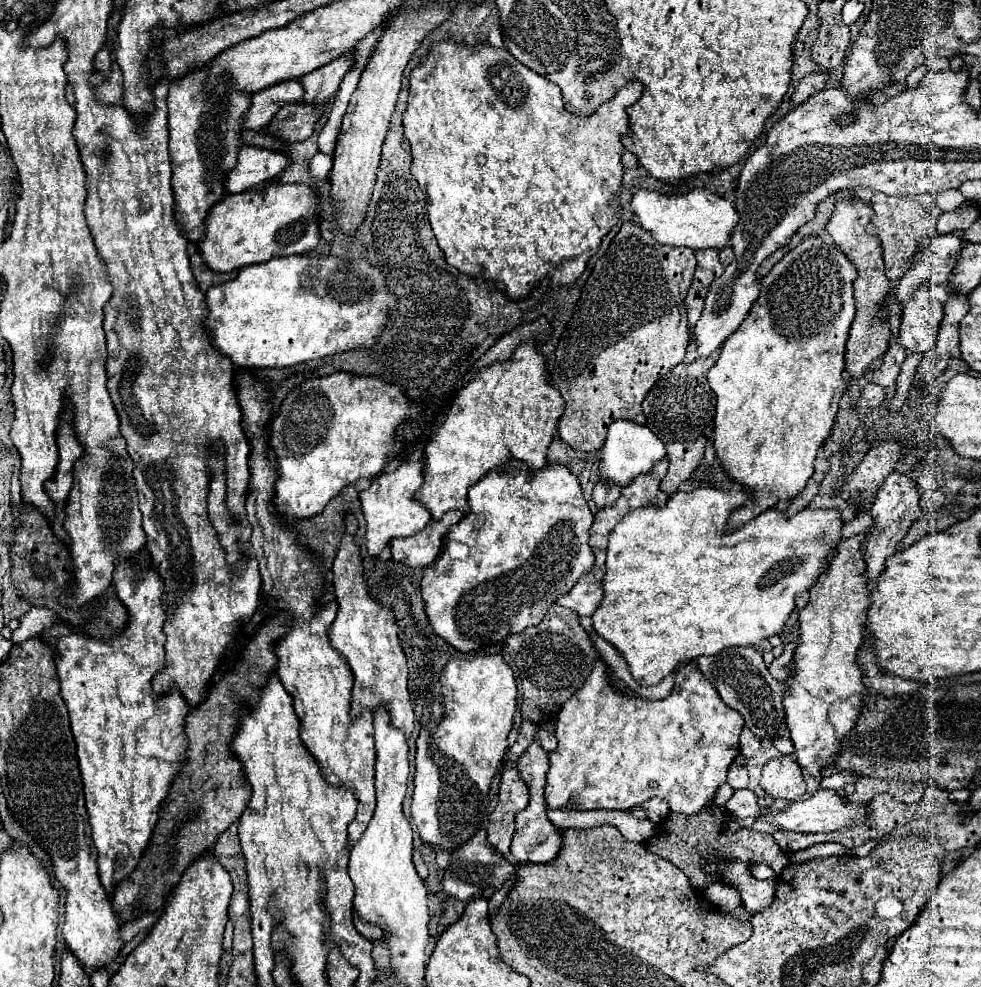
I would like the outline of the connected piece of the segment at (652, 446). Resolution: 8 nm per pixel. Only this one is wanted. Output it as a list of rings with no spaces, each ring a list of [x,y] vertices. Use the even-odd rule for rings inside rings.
[[[615,421],[609,427],[607,433],[607,441],[601,449],[601,463],[599,463],[599,477],[603,481],[609,481],[611,485],[619,485],[625,487],[631,483],[633,477],[641,475],[641,473],[649,473],[653,469],[653,465],[665,455],[665,445],[659,441],[659,437],[655,437],[651,433],[649,427],[645,425],[637,425],[633,421]]]

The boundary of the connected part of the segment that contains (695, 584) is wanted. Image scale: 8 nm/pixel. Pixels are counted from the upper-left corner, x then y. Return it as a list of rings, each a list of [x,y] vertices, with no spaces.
[[[699,487],[693,491],[677,491],[675,495],[669,497],[665,505],[645,505],[639,507],[631,513],[627,513],[611,531],[609,535],[609,551],[607,551],[607,571],[603,577],[603,601],[599,603],[597,611],[591,615],[593,619],[593,629],[597,631],[599,637],[603,637],[607,643],[611,643],[627,661],[629,673],[641,687],[651,687],[657,685],[661,679],[665,679],[679,663],[691,661],[699,655],[707,653],[719,653],[725,647],[733,645],[757,645],[763,639],[769,639],[773,635],[779,635],[785,621],[789,619],[791,611],[795,609],[795,595],[803,589],[811,589],[817,581],[817,577],[823,573],[823,567],[827,559],[833,555],[837,543],[841,541],[841,511],[837,509],[803,509],[795,517],[785,519],[783,513],[777,509],[767,509],[765,513],[757,515],[755,519],[747,521],[741,525],[735,533],[731,535],[721,535],[721,531],[727,527],[727,519],[733,513],[733,509],[739,509],[743,503],[747,503],[747,493],[745,491],[721,491],[713,487]]]

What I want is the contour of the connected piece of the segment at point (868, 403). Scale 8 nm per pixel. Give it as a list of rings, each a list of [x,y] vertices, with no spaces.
[[[867,383],[865,389],[861,391],[861,399],[859,399],[859,405],[863,407],[879,407],[885,399],[885,389],[877,383]]]

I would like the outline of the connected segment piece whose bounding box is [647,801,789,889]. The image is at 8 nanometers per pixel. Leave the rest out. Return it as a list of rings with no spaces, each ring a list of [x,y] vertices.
[[[713,801],[707,805],[707,809],[701,809],[695,815],[679,815],[679,813],[669,813],[663,825],[659,827],[659,833],[647,843],[647,849],[667,861],[671,861],[675,867],[679,867],[683,873],[687,873],[691,885],[695,889],[705,889],[709,883],[715,883],[715,877],[709,877],[709,873],[703,873],[703,859],[711,851],[719,853],[719,857],[725,859],[739,859],[747,863],[749,867],[763,861],[767,863],[775,873],[781,873],[789,865],[789,855],[781,851],[773,835],[767,833],[757,833],[751,829],[739,829],[737,833],[729,833],[727,825],[735,817],[725,809],[717,807]]]

